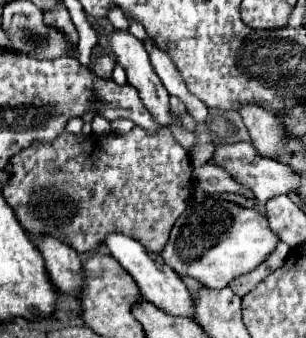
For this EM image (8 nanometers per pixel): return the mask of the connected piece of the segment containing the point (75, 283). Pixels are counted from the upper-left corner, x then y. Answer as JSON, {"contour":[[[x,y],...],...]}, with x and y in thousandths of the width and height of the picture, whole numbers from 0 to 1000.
{"contour":[[[98,695],[98,701],[118,737],[144,760],[144,784],[163,831],[203,867],[255,873],[255,855],[268,849],[268,802],[261,802],[268,766],[255,760],[255,749],[216,719],[190,713],[183,701],[157,701],[157,695]]]}

